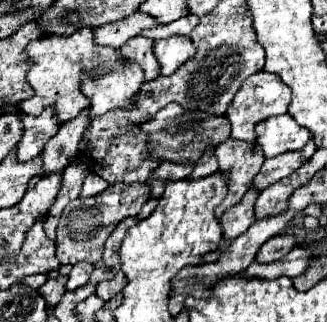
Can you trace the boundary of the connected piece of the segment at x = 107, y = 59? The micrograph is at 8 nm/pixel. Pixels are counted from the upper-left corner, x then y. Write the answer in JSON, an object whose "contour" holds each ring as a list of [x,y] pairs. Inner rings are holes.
{"contour":[[[83,29],[73,33],[71,37],[63,35],[47,35],[41,39],[31,41],[25,47],[25,55],[29,57],[29,69],[27,69],[27,81],[35,89],[35,95],[19,105],[23,113],[39,115],[43,109],[53,107],[55,117],[65,123],[73,117],[77,117],[83,109],[89,107],[87,97],[81,93],[81,77],[83,73],[89,75],[103,75],[109,71],[119,71],[125,67],[125,59],[121,59],[121,53],[113,47],[97,45],[93,41],[95,29]]]}

